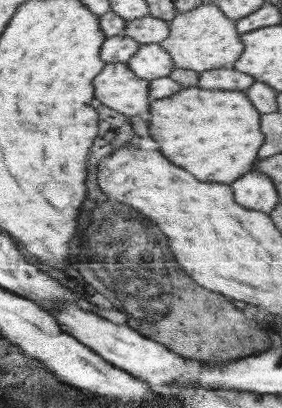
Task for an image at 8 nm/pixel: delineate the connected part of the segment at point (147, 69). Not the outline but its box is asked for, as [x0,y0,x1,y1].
[129,43,179,80]

